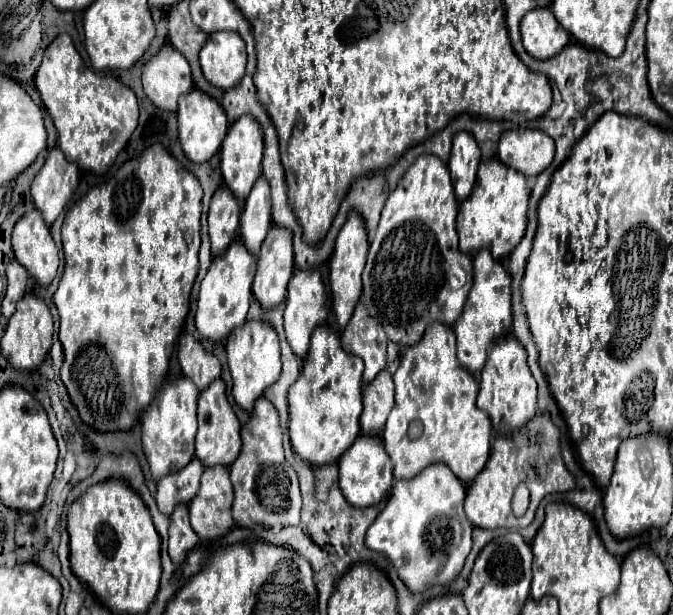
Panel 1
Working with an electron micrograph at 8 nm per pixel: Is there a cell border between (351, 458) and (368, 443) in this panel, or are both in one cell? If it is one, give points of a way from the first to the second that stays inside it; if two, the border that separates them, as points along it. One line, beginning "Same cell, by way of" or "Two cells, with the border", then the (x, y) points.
Same cell, by way of (359, 449)

